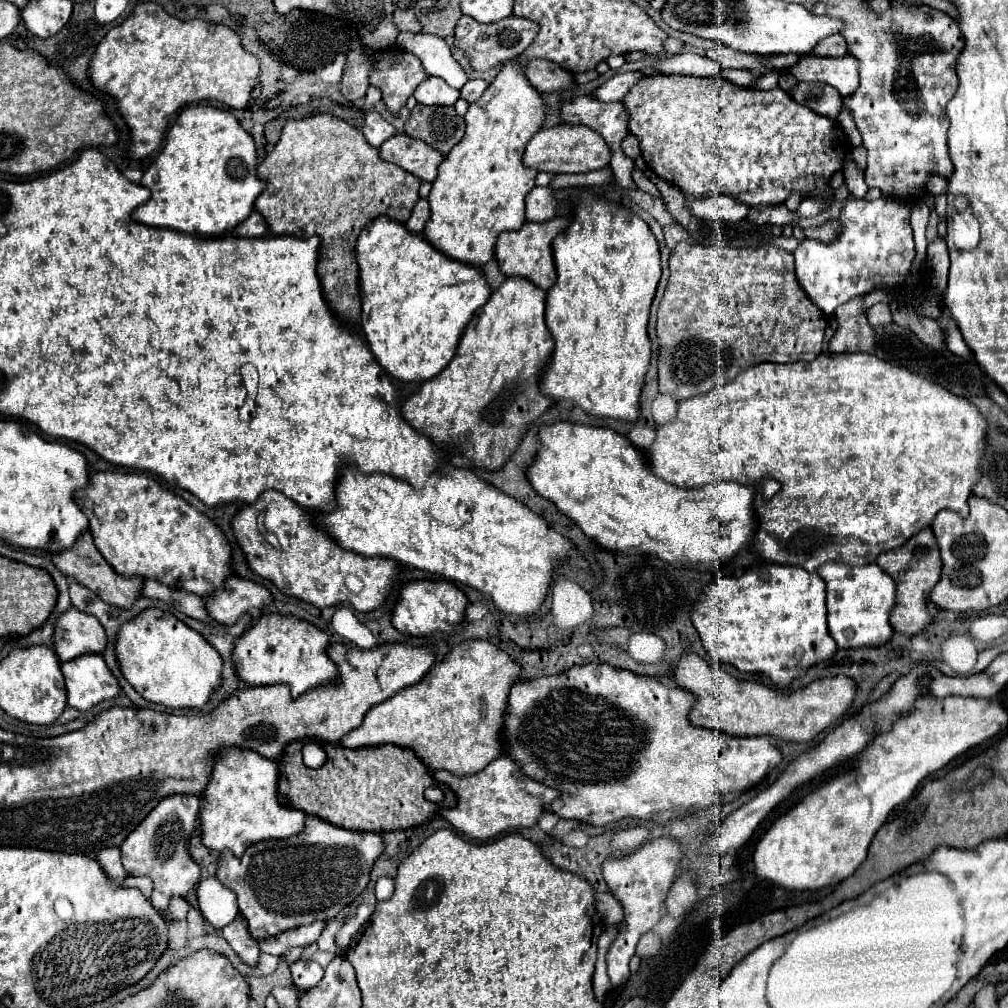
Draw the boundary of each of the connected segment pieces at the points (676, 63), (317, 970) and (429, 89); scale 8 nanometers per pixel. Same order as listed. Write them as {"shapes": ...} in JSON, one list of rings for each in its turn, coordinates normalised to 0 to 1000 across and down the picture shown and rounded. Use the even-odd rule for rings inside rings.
{"shapes":[[[[684,51],[652,57],[648,63],[648,68],[654,72],[672,72],[672,74],[689,74],[689,76],[707,76],[715,72],[715,64],[703,57],[689,55]]],[[[295,953],[289,957],[291,975],[297,983],[311,981],[320,971],[320,965],[322,965],[320,959],[314,957],[313,953]]],[[[426,76],[422,82],[418,82],[418,86],[414,86],[412,98],[418,104],[451,104],[451,100],[455,98],[455,90],[445,86],[436,76]]]]}

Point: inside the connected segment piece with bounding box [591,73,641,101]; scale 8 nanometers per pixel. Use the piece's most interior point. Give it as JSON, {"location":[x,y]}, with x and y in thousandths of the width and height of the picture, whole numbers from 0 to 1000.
{"location":[609,86]}

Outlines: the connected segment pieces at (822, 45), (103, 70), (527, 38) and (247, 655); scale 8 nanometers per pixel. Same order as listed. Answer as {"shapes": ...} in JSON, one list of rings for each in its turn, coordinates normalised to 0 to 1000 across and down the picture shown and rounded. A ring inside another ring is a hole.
{"shapes":[[[[828,33],[828,35],[822,35],[818,37],[816,41],[813,41],[807,49],[811,55],[814,57],[830,57],[830,55],[840,55],[840,47],[838,47],[838,39],[836,35]]],[[[142,3],[94,47],[86,76],[94,88],[114,98],[130,134],[126,154],[142,158],[160,146],[166,122],[189,100],[217,100],[241,108],[247,100],[257,61],[239,47],[233,31],[223,25],[191,19],[178,21],[156,3]]],[[[459,15],[457,23],[453,23],[453,27],[451,27],[451,43],[455,49],[459,49],[463,53],[463,57],[469,63],[469,68],[481,70],[483,66],[501,63],[501,61],[517,55],[527,45],[533,31],[535,31],[535,25],[531,21],[523,21],[523,19],[511,17],[511,15],[505,15],[487,25],[477,25],[471,19],[465,19]]],[[[259,608],[249,622],[241,626],[239,634],[231,638],[231,664],[245,680],[287,680],[289,689],[297,691],[309,682],[334,674],[334,662],[324,650],[326,632],[309,618],[291,610]]]]}

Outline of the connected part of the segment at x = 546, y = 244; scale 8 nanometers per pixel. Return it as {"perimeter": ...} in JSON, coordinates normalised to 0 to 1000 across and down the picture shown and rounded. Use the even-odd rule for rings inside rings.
{"perimeter":[[[551,215],[539,221],[521,221],[515,229],[497,231],[491,241],[491,257],[501,275],[521,275],[539,289],[545,289],[551,283],[551,263],[547,251],[547,239],[553,231],[563,225],[563,215]]]}

